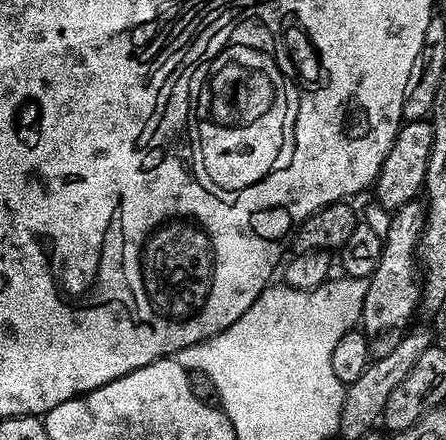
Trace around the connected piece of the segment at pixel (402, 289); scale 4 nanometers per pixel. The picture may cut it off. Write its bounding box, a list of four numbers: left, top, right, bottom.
[361,200,426,356]

